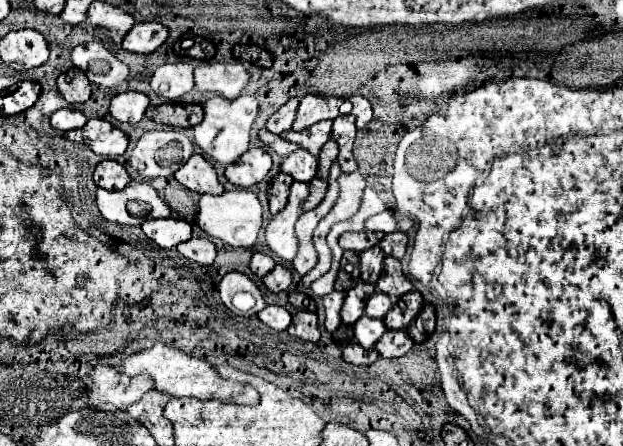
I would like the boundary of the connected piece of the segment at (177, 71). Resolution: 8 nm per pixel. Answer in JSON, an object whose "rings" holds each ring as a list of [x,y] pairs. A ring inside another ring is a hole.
{"rings":[[[173,63],[157,67],[151,77],[151,89],[169,101],[179,99],[193,89],[193,65]]]}

